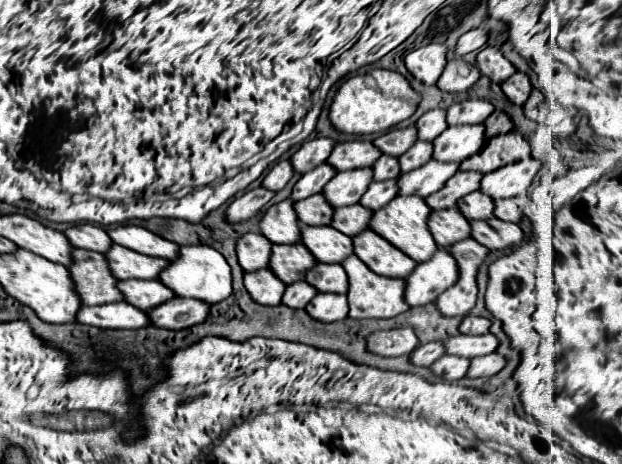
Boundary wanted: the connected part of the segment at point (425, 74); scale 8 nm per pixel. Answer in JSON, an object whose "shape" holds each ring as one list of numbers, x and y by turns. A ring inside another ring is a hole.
{"shape":[[426,44,416,50,412,50,404,62,412,76,422,80,424,84,436,84,444,66,446,66,446,44]]}

